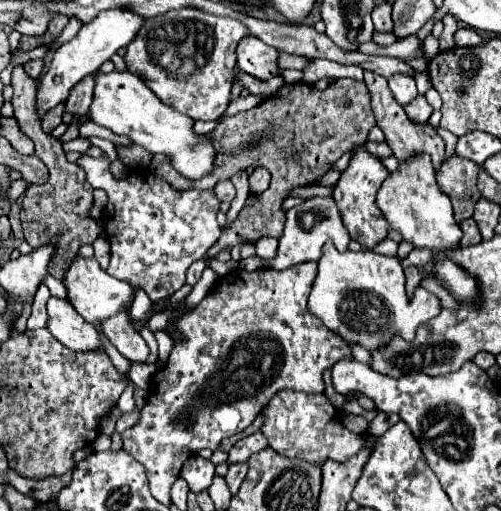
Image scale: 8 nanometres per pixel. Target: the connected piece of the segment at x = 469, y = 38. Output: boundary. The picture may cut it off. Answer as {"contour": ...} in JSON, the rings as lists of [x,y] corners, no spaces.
{"contour":[[[460,28],[460,30],[456,30],[454,38],[456,38],[456,46],[460,46],[460,48],[474,48],[474,46],[482,44],[482,38],[472,28]]]}

